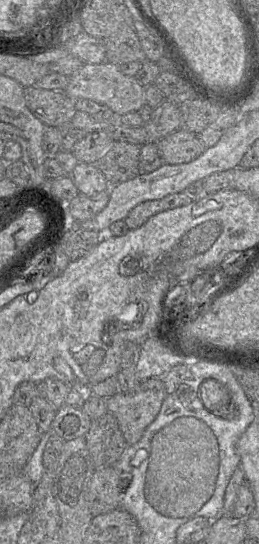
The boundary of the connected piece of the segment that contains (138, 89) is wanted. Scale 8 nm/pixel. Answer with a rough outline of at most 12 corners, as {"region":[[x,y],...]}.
{"region":[[84,63],[64,92],[115,117],[146,104],[145,87],[117,64]]}

